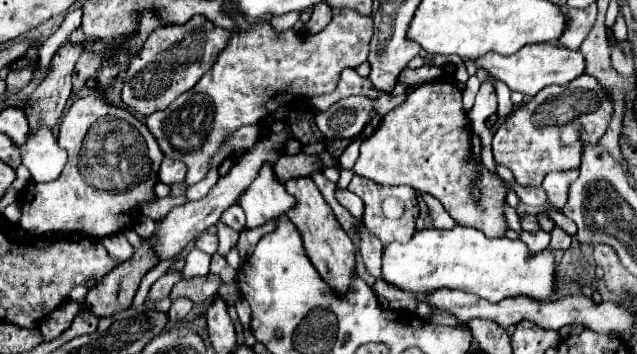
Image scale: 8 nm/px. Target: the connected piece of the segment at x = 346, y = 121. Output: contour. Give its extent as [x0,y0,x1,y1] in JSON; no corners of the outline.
[316,94,406,140]

